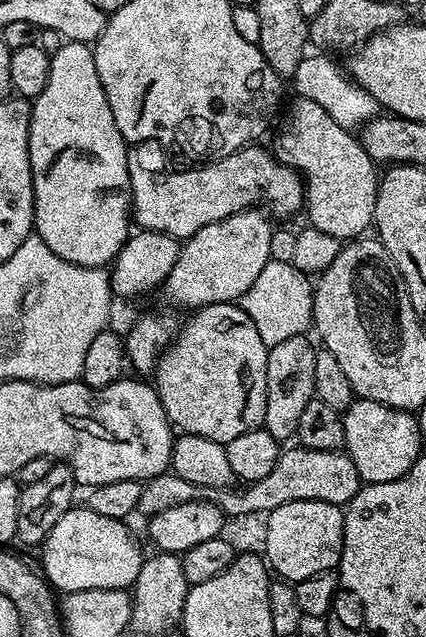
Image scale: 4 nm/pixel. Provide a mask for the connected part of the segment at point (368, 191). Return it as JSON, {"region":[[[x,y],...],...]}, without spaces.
{"region":[[[301,96],[294,100],[281,117],[271,153],[285,167],[302,176],[308,224],[340,241],[354,240],[373,223],[379,185],[376,166],[360,140],[332,120],[315,101]]]}

